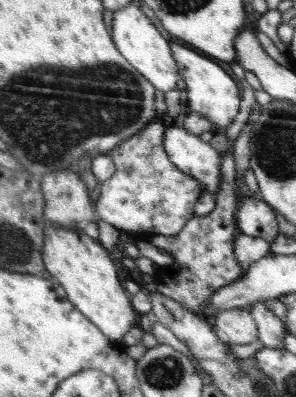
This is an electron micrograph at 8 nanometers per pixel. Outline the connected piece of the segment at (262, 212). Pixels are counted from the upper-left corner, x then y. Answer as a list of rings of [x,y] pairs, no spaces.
[[[238,195],[237,223],[241,235],[262,238],[268,243],[274,243],[278,237],[278,222],[271,207],[257,197],[255,200]]]

